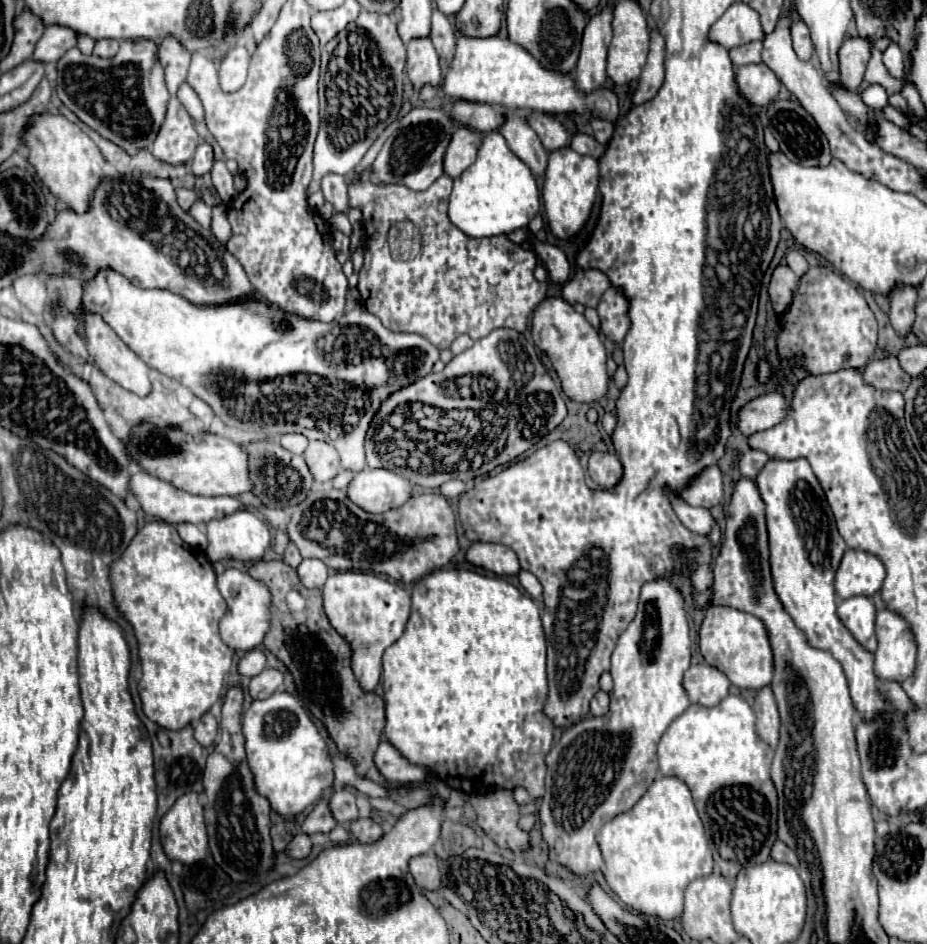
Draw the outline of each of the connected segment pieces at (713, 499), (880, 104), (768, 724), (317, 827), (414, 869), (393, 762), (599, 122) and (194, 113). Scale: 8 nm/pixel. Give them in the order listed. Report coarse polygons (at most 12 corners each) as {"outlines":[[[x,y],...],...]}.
{"outlines":[[[717,465],[705,469],[683,499],[711,509],[723,499],[723,477]],[[869,85],[861,93],[863,101],[873,109],[887,105],[883,85]],[[771,687],[759,689],[753,709],[759,737],[775,749],[779,711]],[[319,801],[303,821],[307,835],[329,833],[337,821],[329,805]],[[433,855],[409,861],[421,889],[439,889],[441,869]],[[387,741],[375,751],[375,765],[389,783],[429,779],[425,767],[407,763]],[[591,119],[595,139],[601,145],[613,135],[613,123]],[[189,83],[177,91],[193,121],[203,121],[203,105]]]}

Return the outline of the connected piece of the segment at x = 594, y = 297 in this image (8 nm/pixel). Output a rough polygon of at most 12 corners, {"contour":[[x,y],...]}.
{"contour":[[597,269],[577,271],[561,291],[569,303],[597,307],[611,287]]}

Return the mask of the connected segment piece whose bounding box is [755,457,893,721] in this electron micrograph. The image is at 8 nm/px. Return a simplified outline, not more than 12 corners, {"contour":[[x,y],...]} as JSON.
{"contour":[[805,457],[769,459],[773,587],[843,665],[863,721],[893,711],[875,655],[837,617],[847,543]]}

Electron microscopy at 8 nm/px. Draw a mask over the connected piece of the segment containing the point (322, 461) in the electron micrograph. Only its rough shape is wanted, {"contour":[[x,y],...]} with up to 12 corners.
{"contour":[[311,441],[305,461],[317,483],[339,473],[339,455],[325,441]]}

